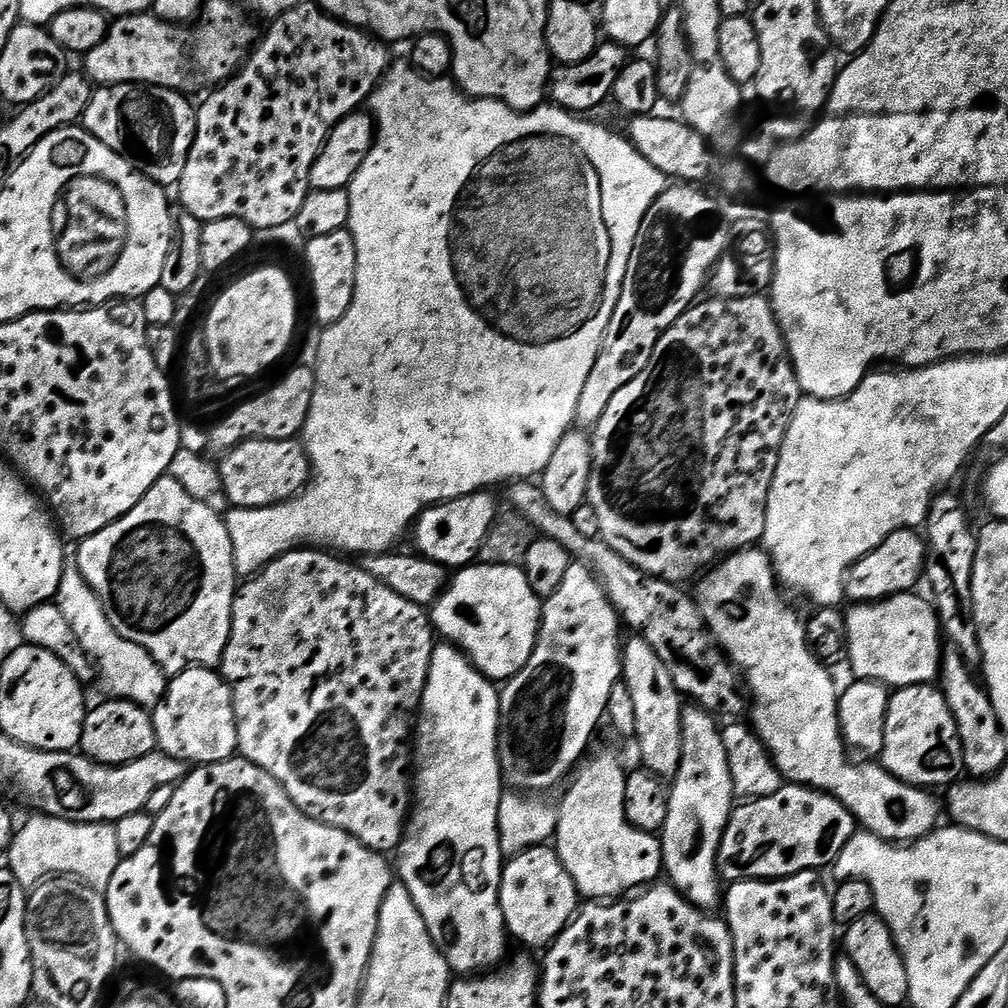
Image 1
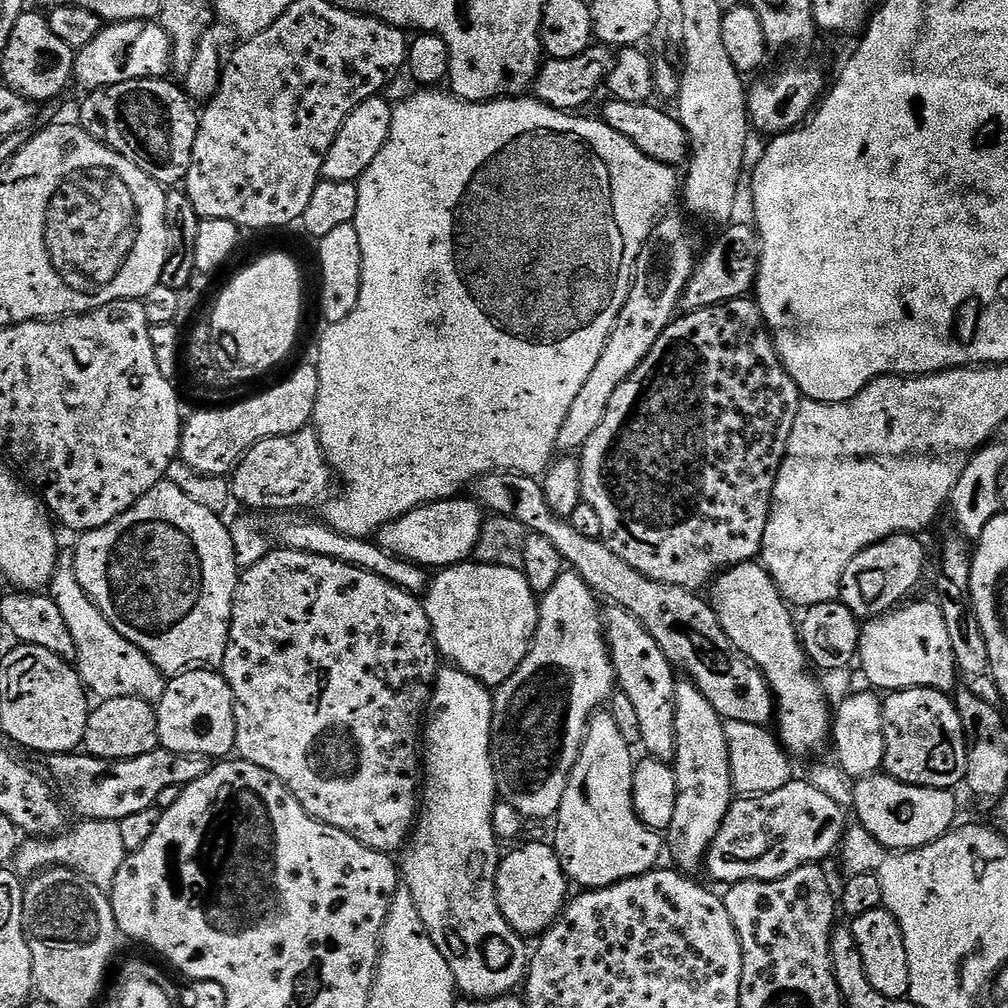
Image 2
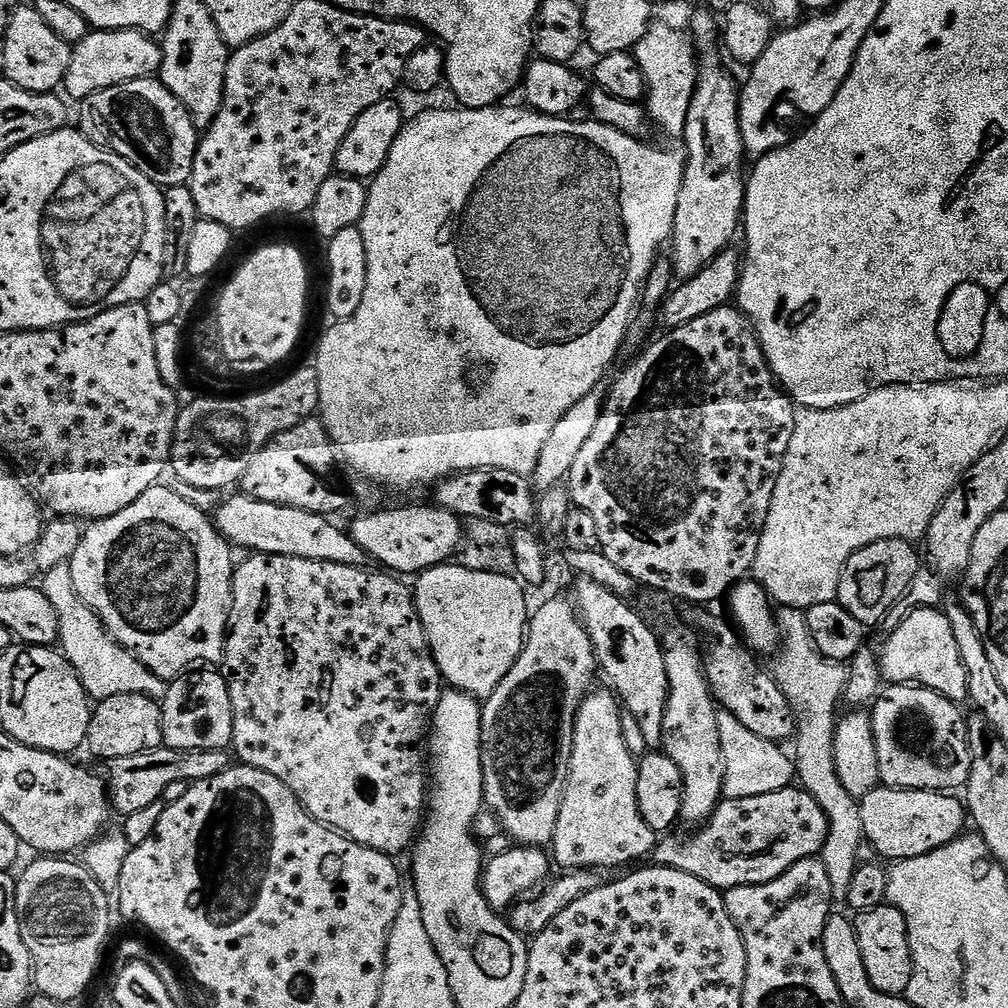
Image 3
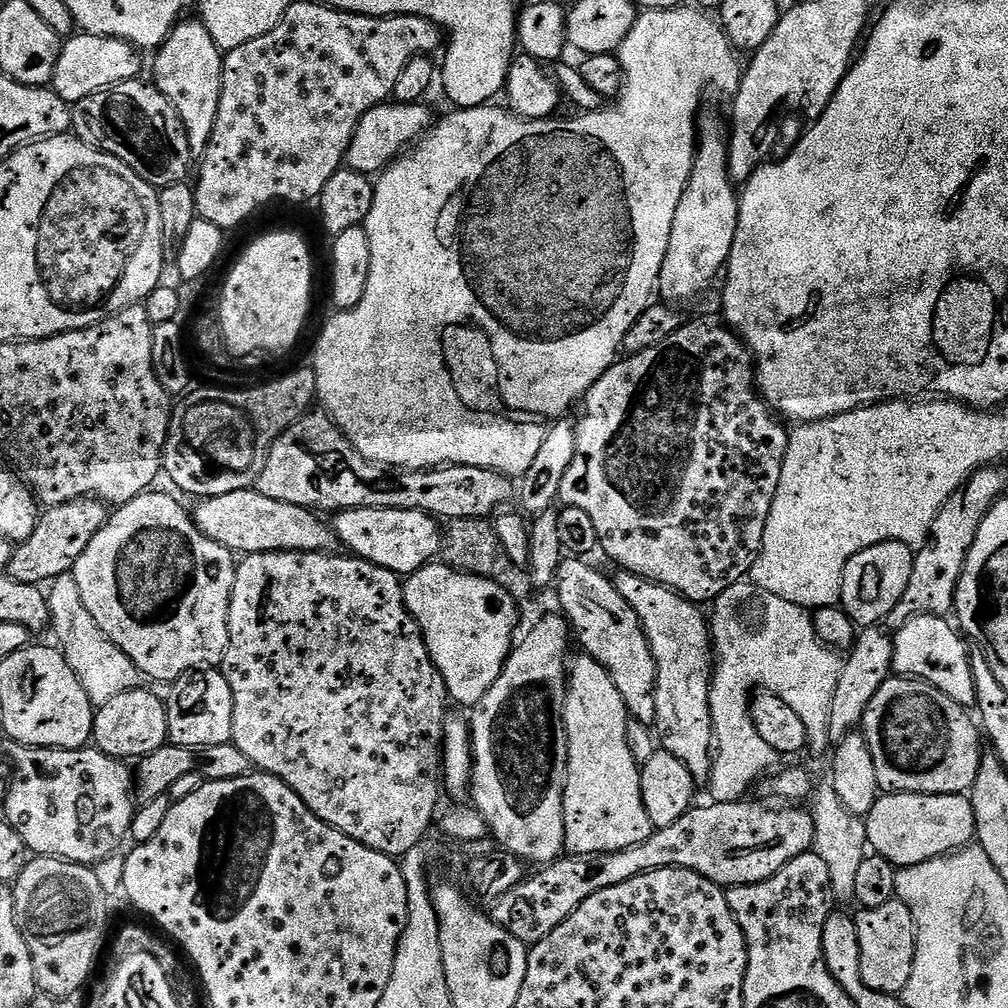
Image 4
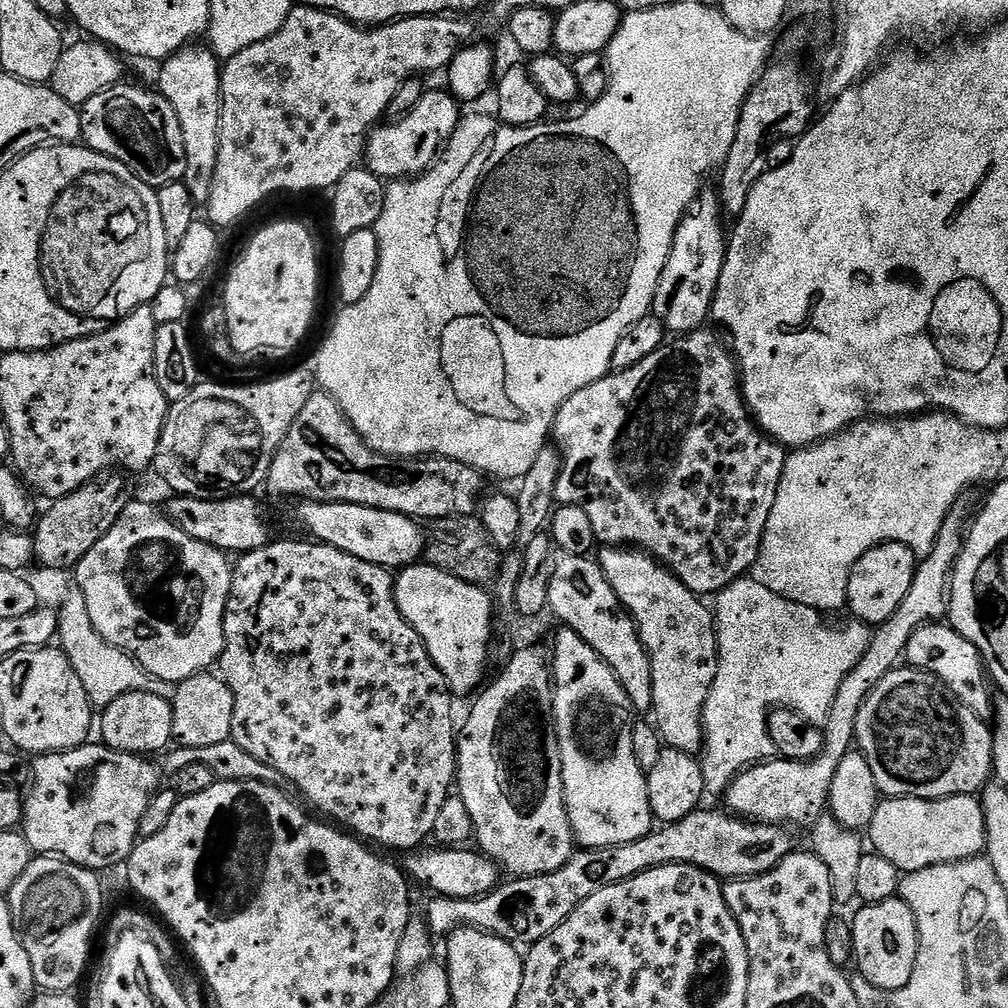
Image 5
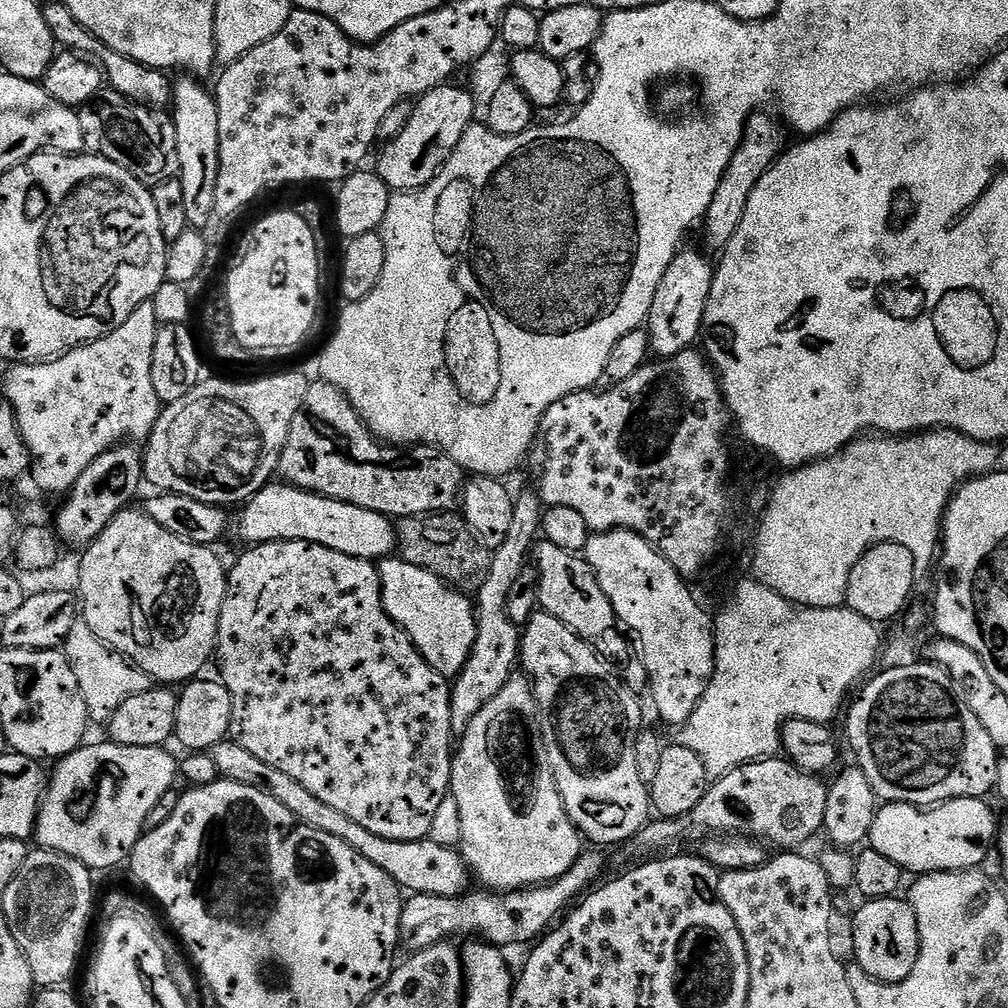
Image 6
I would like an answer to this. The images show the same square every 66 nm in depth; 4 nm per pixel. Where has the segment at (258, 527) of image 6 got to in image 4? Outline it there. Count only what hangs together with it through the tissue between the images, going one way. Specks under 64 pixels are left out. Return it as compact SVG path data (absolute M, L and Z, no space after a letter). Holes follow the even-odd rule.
M346 508L335 513L336 539L351 555L369 560L407 578L425 564L435 561L442 552L442 528L437 517L418 510L401 508Z

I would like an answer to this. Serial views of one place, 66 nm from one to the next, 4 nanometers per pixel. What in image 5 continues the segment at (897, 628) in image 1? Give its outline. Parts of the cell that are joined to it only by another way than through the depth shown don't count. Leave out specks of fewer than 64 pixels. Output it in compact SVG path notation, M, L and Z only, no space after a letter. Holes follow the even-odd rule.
M947 623L923 624L918 630L914 630L914 638L910 638L903 659L907 667L916 668L919 672L929 672L934 678L941 680L979 720L992 720L994 688L984 667L984 659L974 645L966 642L966 638L962 638L962 634L958 634Z

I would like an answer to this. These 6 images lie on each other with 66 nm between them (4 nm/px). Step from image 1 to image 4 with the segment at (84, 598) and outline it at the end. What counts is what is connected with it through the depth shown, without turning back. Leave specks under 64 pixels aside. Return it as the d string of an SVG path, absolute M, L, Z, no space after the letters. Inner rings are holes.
M71 572L62 574L58 579L47 585L48 619L50 632L56 635L55 643L59 651L64 653L70 670L82 682L82 690L92 699L93 705L99 706L110 702L110 698L118 698L118 694L126 694L126 690L138 690L146 688L150 694L154 694L159 700L168 701L172 697L172 684L166 680L152 680L120 647L94 622L90 610L82 602L82 594L78 590L78 582L72 577Z

